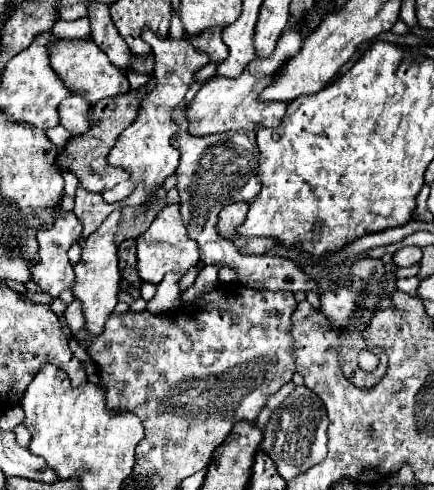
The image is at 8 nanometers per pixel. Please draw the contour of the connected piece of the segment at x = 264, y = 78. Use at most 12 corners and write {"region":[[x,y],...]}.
{"region":[[287,28],[239,78],[213,76],[187,104],[189,134],[279,126],[287,104],[255,98],[301,50]]}

